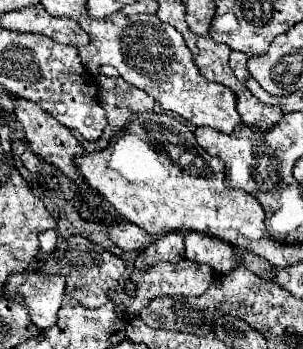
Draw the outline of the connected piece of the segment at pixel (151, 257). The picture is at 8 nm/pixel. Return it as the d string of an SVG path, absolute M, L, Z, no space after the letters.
M166 234L136 256L134 270L148 270L156 262L180 262L184 258L184 236Z

